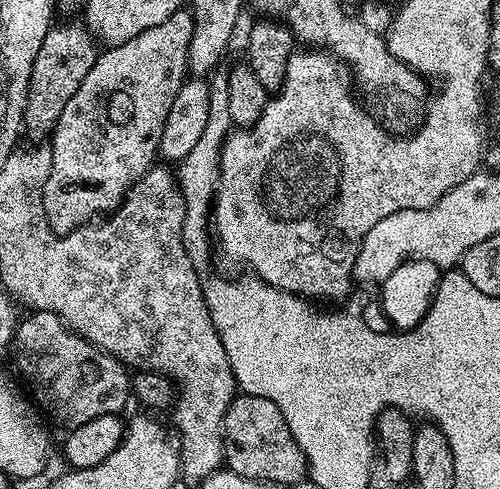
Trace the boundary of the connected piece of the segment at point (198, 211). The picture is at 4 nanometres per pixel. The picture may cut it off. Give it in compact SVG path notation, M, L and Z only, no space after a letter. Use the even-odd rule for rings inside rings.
M225 67L216 68L210 76L209 91L209 118L205 130L198 138L197 145L187 155L187 158L178 164L177 182L185 201L187 202L187 220L183 226L183 243L195 262L196 268L203 269L207 263L207 239L209 243L209 216L213 211L215 186L219 180L219 162L223 141L232 130L233 124L229 117L229 72Z

